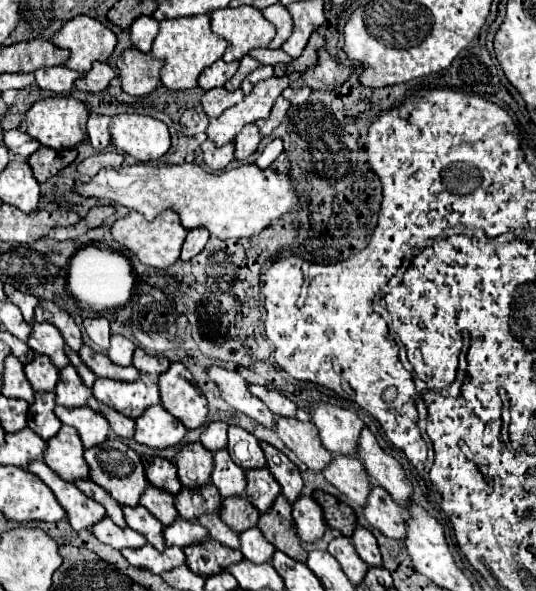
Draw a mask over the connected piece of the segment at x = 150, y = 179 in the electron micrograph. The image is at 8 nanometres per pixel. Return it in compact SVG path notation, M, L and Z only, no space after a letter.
M284 152L266 170L260 170L256 164L244 164L218 174L210 174L196 164L134 164L120 166L120 170L104 168L74 192L86 198L108 198L128 210L144 214L146 220L154 220L164 210L174 210L180 214L180 222L186 230L206 226L208 232L220 240L254 236L272 220L298 206L298 196L288 178L288 160Z

